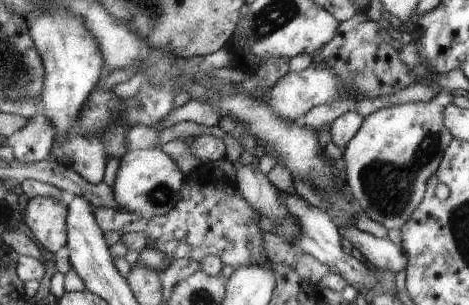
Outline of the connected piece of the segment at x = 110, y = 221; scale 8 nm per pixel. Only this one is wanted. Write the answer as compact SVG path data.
M194 170L185 175L184 183L178 192L178 201L163 216L144 219L123 209L113 210L92 205L100 229L103 232L145 232L147 246L154 246L172 260L187 259L200 263L205 256L213 254L234 269L254 264L265 265L269 262L263 231L257 225L262 214L243 198L235 182L209 182L209 178L205 178L205 182L201 184L191 175Z

